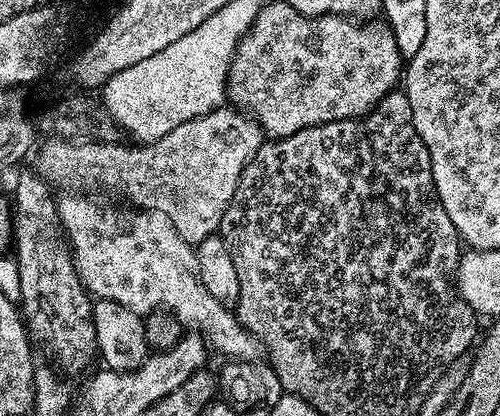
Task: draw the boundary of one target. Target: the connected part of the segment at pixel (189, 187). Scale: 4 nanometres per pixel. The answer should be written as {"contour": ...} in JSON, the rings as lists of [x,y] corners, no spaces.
{"contour":[[[223,106],[216,111],[202,115],[200,119],[190,119],[181,123],[176,129],[169,131],[164,138],[149,141],[147,144],[131,144],[104,142],[75,142],[73,139],[50,140],[42,149],[39,147],[36,171],[48,185],[58,190],[94,190],[104,188],[112,190],[126,198],[129,203],[147,212],[164,214],[180,238],[197,245],[204,238],[215,235],[221,227],[224,211],[232,200],[240,174],[244,166],[255,156],[256,150],[264,142],[261,127],[245,113],[230,106]]]}

